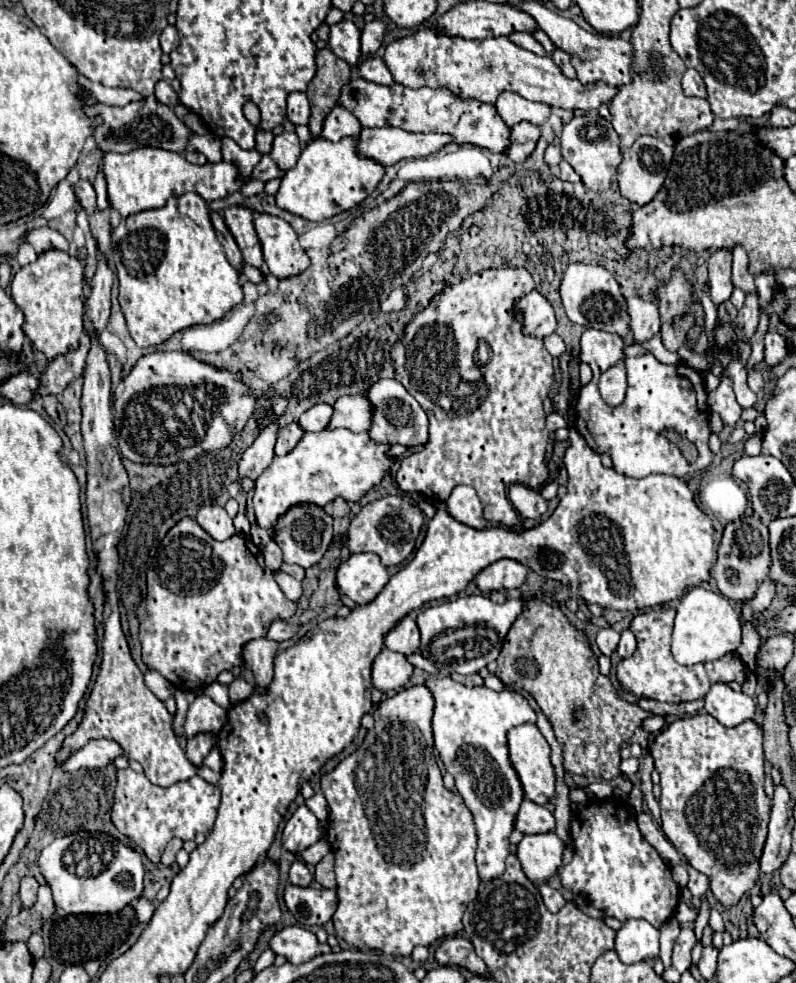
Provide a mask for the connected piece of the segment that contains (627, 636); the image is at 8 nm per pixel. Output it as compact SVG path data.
M624 630L616 652L620 654L620 658L628 658L628 656L634 654L634 650L636 650L636 638L634 638L634 634L630 630Z

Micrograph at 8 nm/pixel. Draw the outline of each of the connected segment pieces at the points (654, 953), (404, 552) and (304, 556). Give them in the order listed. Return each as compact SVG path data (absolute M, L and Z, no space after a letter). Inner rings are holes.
M626 920L616 932L614 950L624 964L658 958L660 932L646 920Z
M386 496L376 502L366 504L350 522L348 528L348 548L350 552L374 552L380 556L384 566L402 564L416 546L424 514L420 508L404 500L402 496Z
M298 506L288 510L288 528L284 528L284 562L308 570L322 560L330 540L332 518L322 508Z

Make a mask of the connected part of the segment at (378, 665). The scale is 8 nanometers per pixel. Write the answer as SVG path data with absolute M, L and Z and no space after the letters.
M382 648L382 652L372 662L372 684L380 692L402 688L410 680L412 670L414 666L406 660L404 654Z

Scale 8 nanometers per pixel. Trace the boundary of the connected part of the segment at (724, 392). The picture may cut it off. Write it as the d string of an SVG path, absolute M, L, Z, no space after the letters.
M726 372L722 374L722 380L720 380L720 386L708 394L708 406L710 410L718 412L724 420L724 424L736 424L740 420L740 412L742 408L738 406L736 398L734 398L734 390L732 390L732 382L730 378L726 376Z

